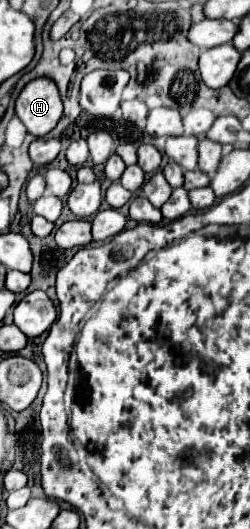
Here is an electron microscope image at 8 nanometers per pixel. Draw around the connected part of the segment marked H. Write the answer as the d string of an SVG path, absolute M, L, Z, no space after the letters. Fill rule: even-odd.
M30 80L16 100L16 114L32 136L46 136L62 116L62 100L54 80Z

